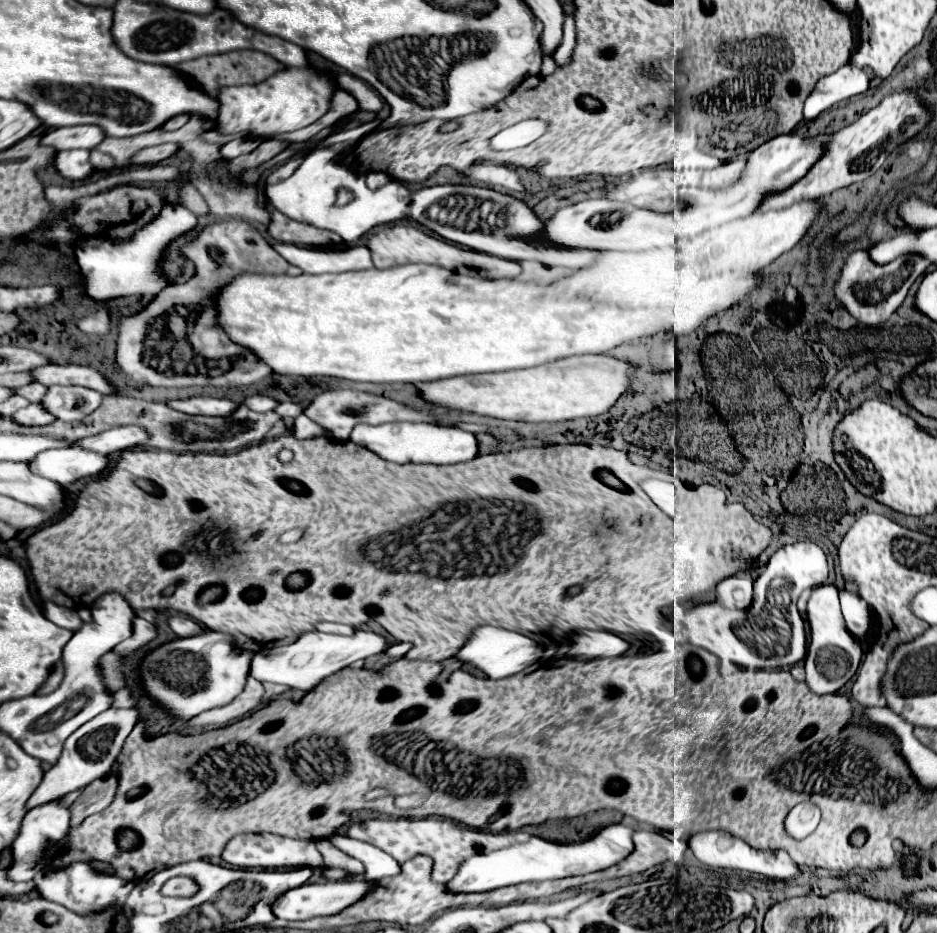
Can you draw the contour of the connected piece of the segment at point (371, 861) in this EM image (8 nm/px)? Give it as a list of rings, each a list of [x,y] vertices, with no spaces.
[[[332,835],[330,841],[340,851],[344,851],[346,855],[350,855],[350,857],[354,857],[354,859],[358,859],[358,861],[364,863],[366,881],[374,881],[374,879],[380,879],[380,877],[390,877],[390,875],[396,875],[400,871],[398,861],[392,859],[382,849],[374,847],[374,845],[350,839],[346,835]]]

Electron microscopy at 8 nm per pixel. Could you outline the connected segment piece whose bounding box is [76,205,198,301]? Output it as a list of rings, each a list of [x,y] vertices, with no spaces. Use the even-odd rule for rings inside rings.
[[[184,205],[180,207],[166,207],[162,209],[160,217],[142,227],[134,237],[126,239],[124,243],[116,243],[106,239],[102,245],[84,245],[76,249],[76,259],[84,275],[84,289],[86,295],[96,301],[106,301],[114,297],[124,295],[152,295],[156,297],[160,291],[164,291],[170,285],[170,279],[164,273],[164,263],[160,263],[166,257],[166,251],[172,241],[186,235],[198,225],[198,219],[194,213],[190,213]]]

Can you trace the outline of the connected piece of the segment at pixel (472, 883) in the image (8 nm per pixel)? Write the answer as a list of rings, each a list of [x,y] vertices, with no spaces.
[[[616,823],[600,829],[592,839],[582,841],[582,843],[552,843],[544,841],[540,837],[532,837],[526,843],[516,843],[506,849],[488,853],[488,855],[474,855],[472,859],[466,859],[462,863],[458,875],[446,883],[450,891],[458,893],[472,893],[472,891],[490,891],[498,887],[508,887],[508,885],[518,885],[526,881],[546,881],[546,879],[564,879],[564,877],[576,877],[576,875],[586,875],[594,871],[608,869],[622,859],[626,859],[634,851],[634,829]]]

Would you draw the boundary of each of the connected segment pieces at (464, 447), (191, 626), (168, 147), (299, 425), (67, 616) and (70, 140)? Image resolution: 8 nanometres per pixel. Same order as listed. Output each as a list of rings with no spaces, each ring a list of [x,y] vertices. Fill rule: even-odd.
[[[384,423],[384,425],[358,425],[350,433],[350,441],[374,451],[378,457],[392,463],[432,463],[432,465],[454,465],[470,461],[478,453],[474,433],[462,431],[450,425],[430,423]]]
[[[172,615],[172,617],[168,617],[168,625],[170,625],[170,629],[172,629],[178,637],[196,635],[196,633],[202,629],[194,619],[190,619],[190,617],[186,617],[186,615]]]
[[[164,143],[164,145],[154,145],[154,147],[146,147],[142,151],[138,151],[130,163],[134,165],[146,165],[146,163],[158,163],[162,159],[168,159],[174,151],[178,149],[176,143]]]
[[[300,415],[296,419],[296,429],[294,429],[296,439],[312,439],[318,435],[326,435],[326,429],[320,427],[318,423],[314,423],[312,419],[306,419],[306,415]]]
[[[44,601],[42,603],[42,613],[44,613],[44,617],[48,621],[54,621],[56,625],[60,625],[60,627],[70,631],[77,631],[83,625],[83,621],[76,609],[62,607],[62,605],[56,605],[52,601]]]
[[[76,125],[76,127],[60,127],[52,129],[42,135],[44,145],[56,147],[56,151],[62,149],[94,149],[102,141],[104,133],[100,127],[94,125]]]

